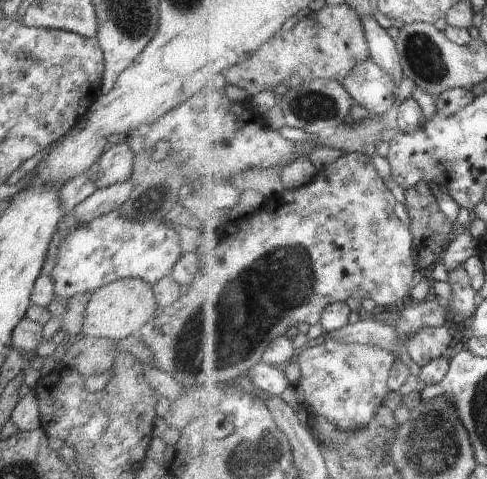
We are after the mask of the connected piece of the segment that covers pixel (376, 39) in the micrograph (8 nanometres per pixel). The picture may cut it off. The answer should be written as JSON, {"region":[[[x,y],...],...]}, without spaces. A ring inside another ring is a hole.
{"region":[[[376,17],[364,19],[365,28],[369,36],[372,59],[388,70],[400,82],[405,75],[401,62],[401,51],[398,39],[390,35],[388,28],[382,27]]]}

